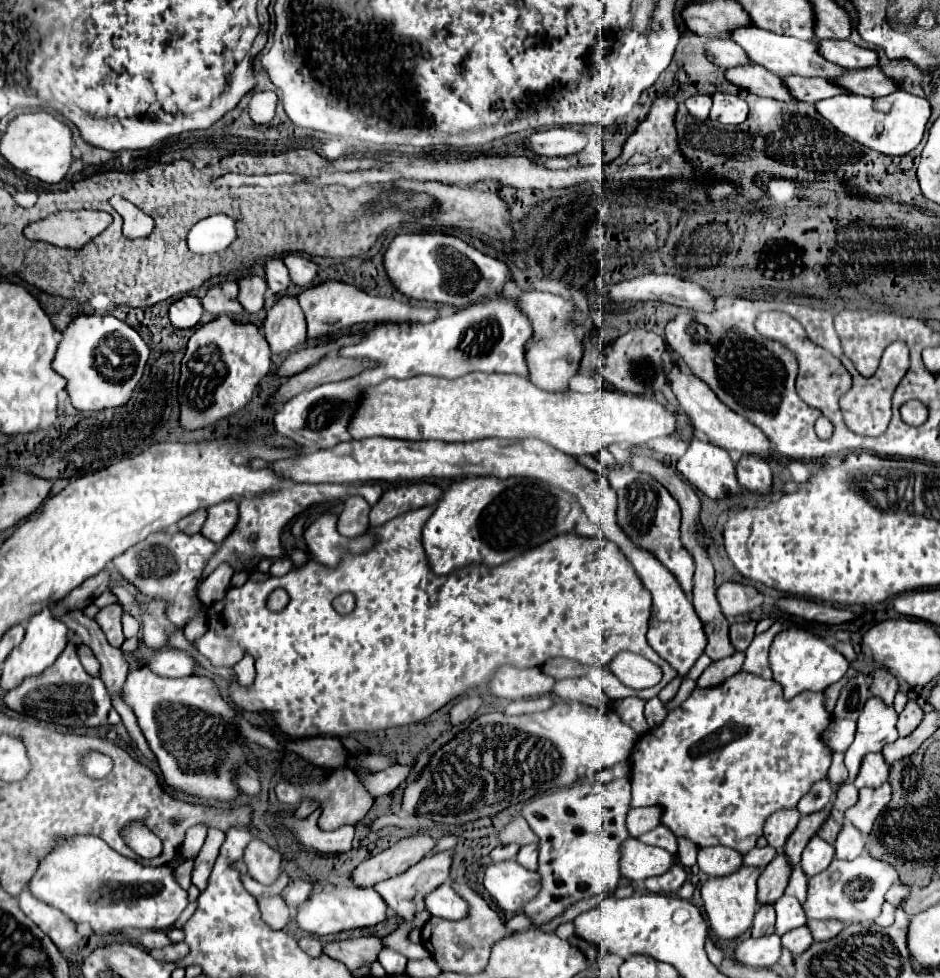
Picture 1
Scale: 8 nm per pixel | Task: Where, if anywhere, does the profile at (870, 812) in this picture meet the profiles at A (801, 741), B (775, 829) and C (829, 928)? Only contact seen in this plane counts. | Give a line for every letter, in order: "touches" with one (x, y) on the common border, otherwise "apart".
A: apart
B: apart
C: apart

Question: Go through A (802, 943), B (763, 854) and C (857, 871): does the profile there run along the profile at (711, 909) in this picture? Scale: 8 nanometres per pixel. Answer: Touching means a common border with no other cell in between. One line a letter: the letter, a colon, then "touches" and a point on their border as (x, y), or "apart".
A: apart
B: touches (752, 866)
C: apart

